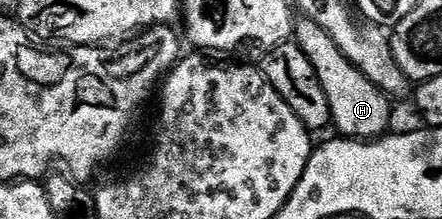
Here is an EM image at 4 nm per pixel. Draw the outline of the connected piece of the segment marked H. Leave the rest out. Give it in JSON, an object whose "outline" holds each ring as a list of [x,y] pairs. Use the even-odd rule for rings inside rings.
{"outline":[[[302,18],[296,24],[296,43],[308,54],[312,66],[316,66],[316,78],[328,94],[330,119],[333,127],[339,128],[346,138],[373,140],[385,133],[390,124],[390,100],[387,93],[381,92],[356,65],[343,54],[327,32],[310,19]]]}

